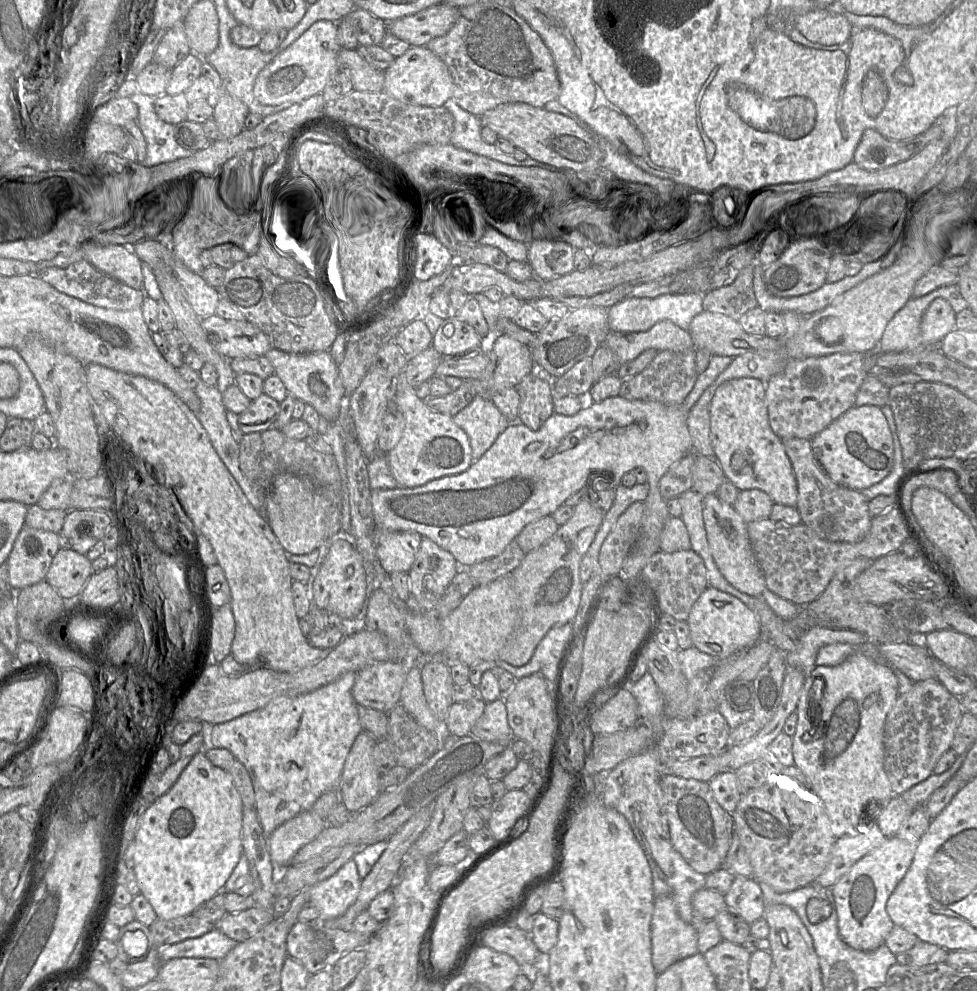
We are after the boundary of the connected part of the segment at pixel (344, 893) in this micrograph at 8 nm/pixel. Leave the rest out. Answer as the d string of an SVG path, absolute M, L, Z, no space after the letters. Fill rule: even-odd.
M350 859L335 874L308 889L309 902L319 910L322 919L337 918L355 902L361 882L362 878L358 873L357 865L354 859Z

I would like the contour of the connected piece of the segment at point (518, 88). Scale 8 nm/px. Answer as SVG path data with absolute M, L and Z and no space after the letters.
M480 2L458 9L458 19L451 29L425 46L448 67L453 81L452 98L463 110L481 117L500 104L519 102L542 108L558 98L560 81L553 55L540 35L513 8Z

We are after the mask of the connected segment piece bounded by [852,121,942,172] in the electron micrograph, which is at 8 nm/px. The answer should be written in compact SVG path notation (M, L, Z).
M938 121L920 135L906 140L889 140L875 129L867 129L855 150L852 162L862 169L882 172L910 159L941 138L942 128Z

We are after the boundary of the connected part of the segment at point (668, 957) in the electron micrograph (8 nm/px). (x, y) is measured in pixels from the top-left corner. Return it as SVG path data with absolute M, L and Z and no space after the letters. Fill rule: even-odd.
M671 897L654 899L651 945L652 965L657 974L698 952L698 931L680 918Z

